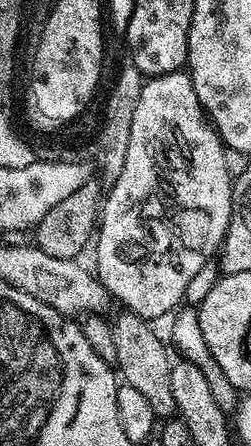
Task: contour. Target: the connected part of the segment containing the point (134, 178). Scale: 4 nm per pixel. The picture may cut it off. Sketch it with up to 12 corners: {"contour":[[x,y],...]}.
{"contour":[[185,70],[143,82],[92,247],[169,316],[219,254],[224,144]]}

